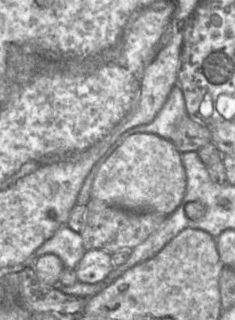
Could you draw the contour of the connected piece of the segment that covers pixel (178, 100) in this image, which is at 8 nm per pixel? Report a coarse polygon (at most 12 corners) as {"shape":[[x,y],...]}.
{"shape":[[175,84],[154,120],[124,132],[106,154],[136,133],[170,140],[188,113]]}

